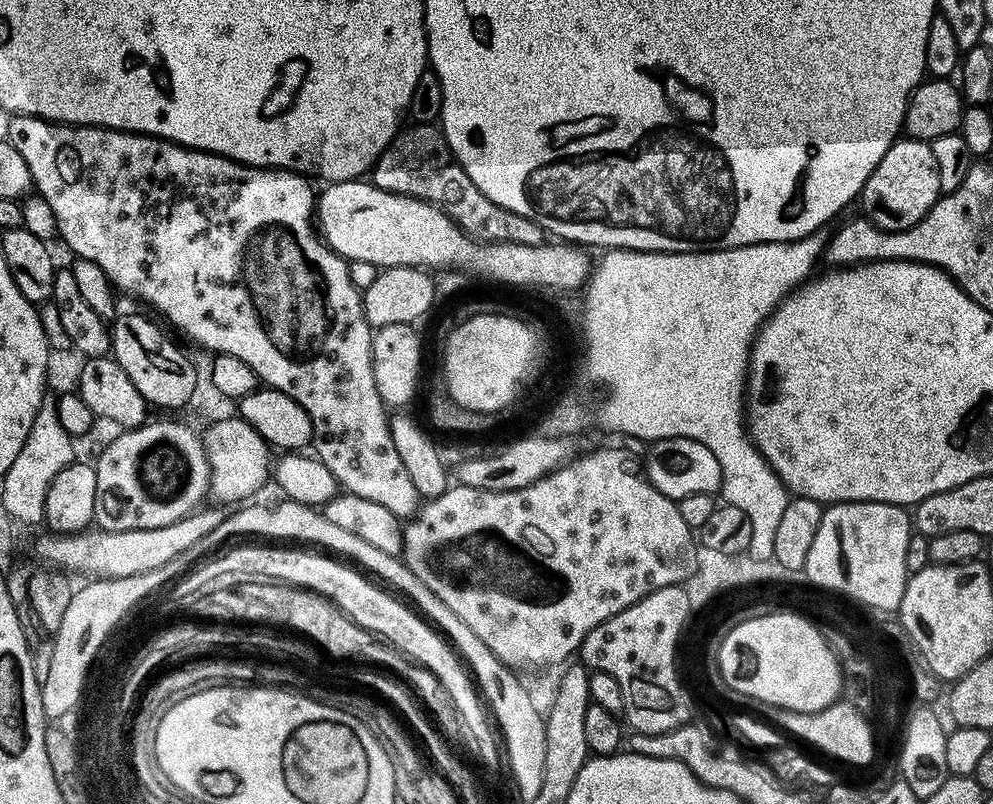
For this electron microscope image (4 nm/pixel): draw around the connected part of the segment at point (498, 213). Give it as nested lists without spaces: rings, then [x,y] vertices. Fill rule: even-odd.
[[[413,123],[412,128],[401,127],[388,143],[386,150],[370,169],[371,183],[399,196],[416,196],[444,209],[469,236],[481,242],[538,246],[545,243],[546,233],[530,218],[522,218],[486,198],[478,186],[456,161],[447,138],[435,123]]]

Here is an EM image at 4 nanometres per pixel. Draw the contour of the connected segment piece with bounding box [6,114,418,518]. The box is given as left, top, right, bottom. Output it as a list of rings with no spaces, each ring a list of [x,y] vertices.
[[[13,115],[12,120],[8,124],[8,132],[6,138],[12,143],[14,148],[22,154],[22,159],[29,167],[32,175],[32,182],[35,191],[40,191],[42,199],[48,203],[48,208],[52,211],[52,216],[56,219],[56,228],[60,231],[60,236],[64,239],[64,244],[73,252],[73,257],[89,259],[90,262],[97,263],[98,266],[108,275],[112,284],[121,292],[129,292],[132,296],[137,296],[140,300],[145,300],[148,304],[153,304],[170,323],[176,328],[181,328],[190,339],[196,344],[201,344],[204,348],[209,348],[209,353],[234,354],[234,358],[242,358],[242,362],[246,362],[246,366],[250,366],[261,381],[269,388],[277,388],[282,394],[286,394],[290,398],[294,398],[298,402],[298,406],[302,406],[306,410],[306,414],[310,414],[312,419],[312,430],[314,433],[314,452],[319,460],[324,463],[326,470],[330,470],[330,474],[334,474],[337,485],[347,495],[357,496],[358,498],[370,498],[370,502],[378,502],[378,506],[386,506],[386,510],[390,510],[390,514],[394,514],[398,518],[404,516],[412,516],[416,512],[416,503],[418,497],[416,495],[416,487],[414,482],[410,482],[410,474],[406,470],[406,466],[402,466],[402,458],[398,458],[398,450],[394,450],[394,442],[392,441],[392,425],[390,423],[389,413],[386,411],[384,399],[378,394],[378,386],[374,382],[374,366],[372,365],[372,337],[374,329],[368,323],[368,319],[364,317],[364,302],[362,299],[361,289],[356,289],[356,284],[352,281],[352,272],[349,261],[340,256],[329,244],[324,243],[317,225],[314,223],[314,213],[318,203],[317,189],[312,189],[313,181],[307,175],[299,172],[285,172],[279,168],[257,168],[250,164],[241,164],[238,160],[233,160],[231,156],[218,156],[214,152],[202,152],[198,148],[186,148],[182,144],[176,144],[173,140],[162,140],[159,136],[146,136],[143,132],[120,132],[116,128],[102,128],[99,126],[77,126],[75,124],[61,124],[50,120],[43,120],[40,116],[22,116]]]

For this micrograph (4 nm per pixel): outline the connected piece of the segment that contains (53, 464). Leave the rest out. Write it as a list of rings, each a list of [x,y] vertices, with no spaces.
[[[45,402],[34,418],[34,426],[30,426],[30,434],[22,450],[18,450],[18,458],[14,458],[10,470],[2,478],[5,486],[5,508],[15,521],[27,526],[43,517],[44,499],[50,482],[67,464],[77,459],[76,448],[72,443],[73,437],[63,429],[62,422],[59,421],[57,405]]]

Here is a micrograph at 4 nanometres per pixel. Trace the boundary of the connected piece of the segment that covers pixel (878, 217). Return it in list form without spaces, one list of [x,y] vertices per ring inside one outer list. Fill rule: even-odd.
[[[897,139],[886,150],[882,162],[870,174],[858,200],[864,203],[863,215],[873,224],[887,232],[906,230],[914,226],[940,199],[942,193],[938,182],[938,162],[934,162],[934,150],[926,140]]]

